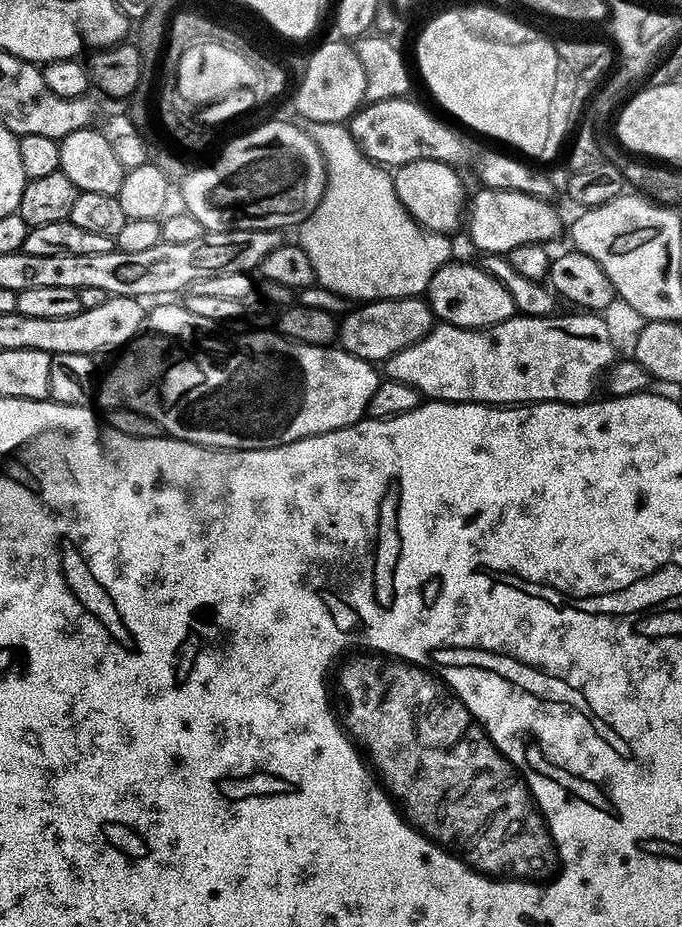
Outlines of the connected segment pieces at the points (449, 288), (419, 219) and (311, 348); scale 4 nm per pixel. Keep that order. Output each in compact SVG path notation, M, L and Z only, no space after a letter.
M449 262L442 265L434 274L434 278L430 278L426 299L428 305L432 308L432 315L437 321L452 324L454 327L462 328L488 328L492 324L506 322L507 319L517 315L514 306L514 298L510 298L510 290L506 290L506 286L502 286L502 282L498 282L498 278L494 278L479 263L476 264L456 264L457 262Z
M419 160L395 169L392 176L395 193L417 224L441 234L452 234L459 224L461 227L466 212L466 196L464 200L464 184L456 172L459 171L453 165L437 160Z
M172 302L161 303L164 305L160 316L164 320L176 320L176 324L154 325L149 336L141 335L123 353L120 365L118 360L111 369L112 376L106 377L100 388L100 404L104 410L123 406L154 418L167 435L177 440L229 450L277 448L365 419L370 398L374 398L374 390L378 390L382 379L373 361L355 357L339 346L319 348L313 344L298 344L268 330L256 330L235 338L228 334L219 336L212 329L215 328L213 321L190 314L190 310L179 303L168 303Z

